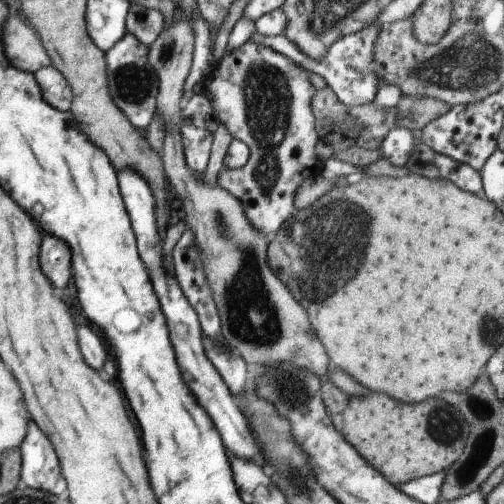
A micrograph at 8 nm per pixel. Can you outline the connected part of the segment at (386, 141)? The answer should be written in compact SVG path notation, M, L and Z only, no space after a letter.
M402 127L392 129L377 146L381 157L389 164L400 167L410 157L413 146L418 141L418 133L411 132Z

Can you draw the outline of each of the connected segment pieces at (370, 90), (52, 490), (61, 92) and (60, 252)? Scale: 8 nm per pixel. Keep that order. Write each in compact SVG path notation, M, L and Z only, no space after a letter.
M373 22L359 33L346 35L344 38L336 41L332 46L329 46L327 53L321 59L308 58L284 35L263 37L255 31L250 35L250 40L254 44L270 47L273 51L279 51L281 55L285 55L297 62L298 65L304 67L309 73L322 77L336 102L353 107L371 103L376 96L379 82L372 70L372 53L380 28Z
M31 420L24 441L17 449L20 451L20 485L55 496L65 490L55 452L45 434Z
M47 67L38 69L32 76L36 80L37 86L41 86L41 90L45 90L45 102L49 102L49 106L57 106L57 110L65 112L69 110L69 86L64 76L56 70L55 67Z
M45 236L45 242L41 242L41 270L49 274L49 282L53 282L53 286L63 288L67 284L71 270L69 270L69 250L65 242L53 236Z

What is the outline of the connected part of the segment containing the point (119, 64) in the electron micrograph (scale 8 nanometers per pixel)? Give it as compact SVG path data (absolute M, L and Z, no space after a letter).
M126 33L109 51L106 56L106 70L108 74L108 92L112 102L127 116L128 122L135 128L149 125L156 112L156 97L159 90L159 78L156 70L148 62L148 48L135 36Z

